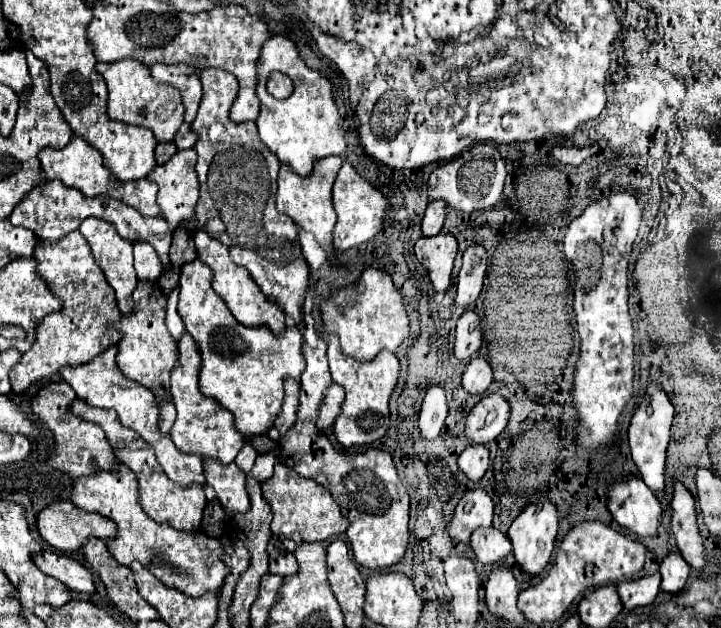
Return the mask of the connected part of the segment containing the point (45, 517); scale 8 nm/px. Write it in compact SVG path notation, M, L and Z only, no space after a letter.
M57 501L53 505L49 505L47 509L43 509L39 515L37 515L37 529L43 537L43 541L47 545L51 545L53 549L57 551L63 551L63 553L75 553L79 551L89 537L99 537L99 539L111 539L113 535L117 535L115 531L115 523L99 513L89 513L89 511L83 511L79 507L75 507L71 501Z

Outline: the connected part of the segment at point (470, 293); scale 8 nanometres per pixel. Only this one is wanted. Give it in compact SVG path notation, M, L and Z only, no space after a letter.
M471 245L463 253L463 267L457 277L457 297L455 303L461 307L469 307L475 303L483 289L487 271L487 251L483 245Z

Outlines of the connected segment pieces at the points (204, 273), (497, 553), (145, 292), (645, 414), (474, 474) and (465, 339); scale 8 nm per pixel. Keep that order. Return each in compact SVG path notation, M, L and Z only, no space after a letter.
M199 259L181 267L179 289L179 315L185 329L197 341L203 357L199 391L233 413L235 429L245 439L267 433L281 411L283 381L299 381L303 373L305 359L301 353L301 331L295 325L287 325L283 333L275 335L273 331L265 331L265 327L243 327L241 323L235 323L227 305L211 287L211 269Z
M495 527L475 529L475 533L471 535L471 547L477 555L477 561L481 561L483 565L503 563L511 553L511 541Z
M141 281L137 291L133 293L133 313L123 317L115 327L123 331L123 339L119 341L119 355L117 363L119 369L127 379L133 379L135 383L141 383L147 387L155 397L171 401L171 391L169 391L169 375L171 369L177 365L177 343L171 339L171 333L165 327L165 307L167 307L167 297L159 287L153 283Z
M647 383L645 387L645 397L639 403L637 411L633 413L631 425L629 425L629 449L631 449L631 457L635 461L635 465L639 467L641 479L645 481L645 485L653 491L659 493L665 487L665 457L667 457L667 445L669 445L669 429L673 423L673 405L667 397L667 393L663 391L661 385L657 383Z
M471 443L467 449L459 455L459 469L467 475L471 481L479 481L489 467L489 449L485 445Z
M467 309L459 321L457 321L457 331L455 331L455 357L457 359L471 359L479 347L481 347L481 319L473 309Z

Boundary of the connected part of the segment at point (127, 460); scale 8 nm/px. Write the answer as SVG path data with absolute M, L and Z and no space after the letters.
M81 399L75 401L73 411L75 411L79 417L83 417L85 421L91 421L91 423L99 425L99 427L105 431L105 435L107 435L107 439L109 439L109 443L111 443L111 447L113 447L117 459L119 459L123 465L127 465L127 467L137 475L139 491L141 491L141 507L145 509L145 513L147 513L153 521L169 523L169 525L173 525L175 529L181 529L181 531L197 531L197 529L199 529L201 519L203 519L203 509L205 509L205 503L207 503L201 485L191 485L191 487L187 487L187 489L175 485L175 483L163 473L163 469L159 467L159 463L157 463L157 459L155 459L155 453L153 453L153 447L151 447L147 441L143 441L135 431L131 431L129 427L123 427L123 425L119 423L115 411L111 411L111 409L109 409L109 411L105 411L105 409L95 409L95 407L87 405L87 403L81 401Z

